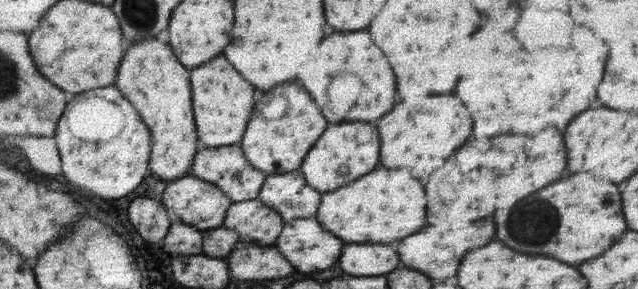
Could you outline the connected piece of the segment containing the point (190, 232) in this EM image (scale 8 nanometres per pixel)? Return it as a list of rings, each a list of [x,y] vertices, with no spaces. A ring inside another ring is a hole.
[[[180,218],[172,223],[171,231],[164,240],[163,249],[171,254],[197,255],[203,253],[204,230],[188,224]]]

